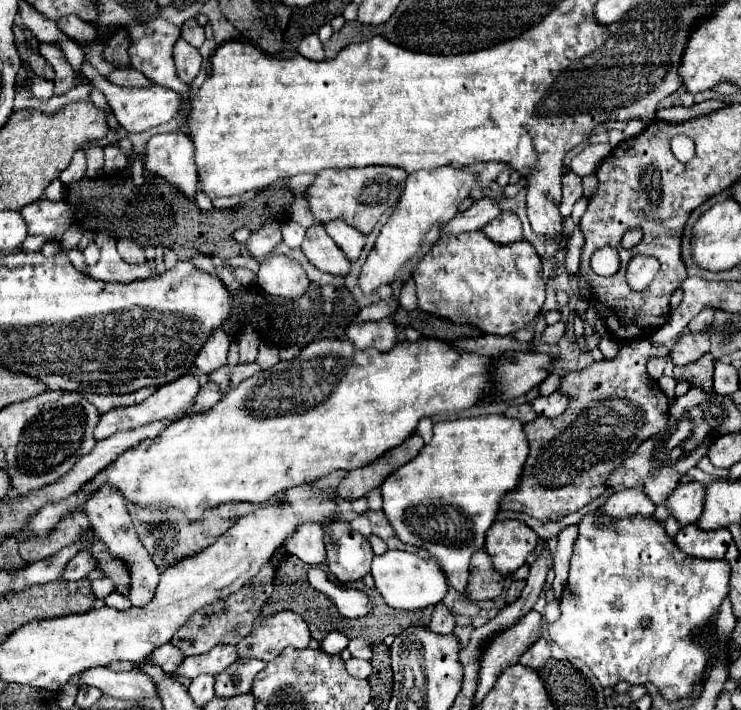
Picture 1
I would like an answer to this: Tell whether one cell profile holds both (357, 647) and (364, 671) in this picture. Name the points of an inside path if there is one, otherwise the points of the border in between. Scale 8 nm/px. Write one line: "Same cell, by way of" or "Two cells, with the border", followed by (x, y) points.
Two cells, with the border (351, 658), (364, 661), (371, 661)

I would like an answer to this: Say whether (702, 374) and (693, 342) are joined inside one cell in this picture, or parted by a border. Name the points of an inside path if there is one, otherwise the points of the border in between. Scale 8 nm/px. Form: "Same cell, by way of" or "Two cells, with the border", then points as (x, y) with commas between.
Two cells, with the border (675, 366), (686, 366), (690, 363), (694, 363), (694, 361), (698, 361), (698, 359), (701, 359), (706, 353), (709, 352)

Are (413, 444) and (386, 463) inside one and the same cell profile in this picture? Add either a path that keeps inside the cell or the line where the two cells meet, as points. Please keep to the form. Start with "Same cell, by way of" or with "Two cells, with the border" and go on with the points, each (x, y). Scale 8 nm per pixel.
Same cell, by way of (400, 454)

